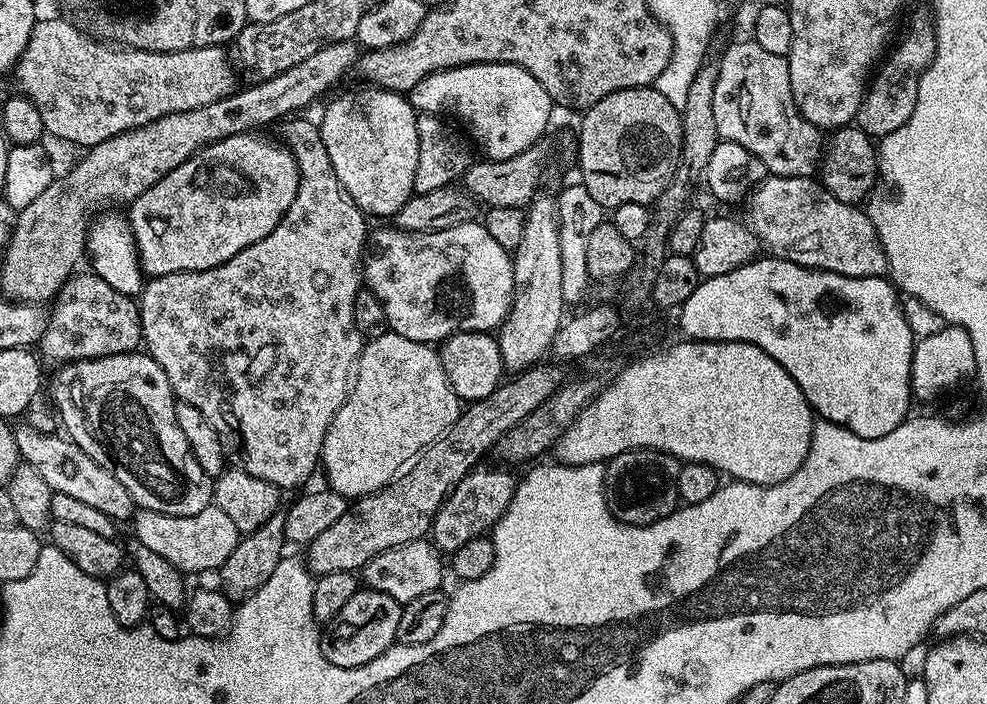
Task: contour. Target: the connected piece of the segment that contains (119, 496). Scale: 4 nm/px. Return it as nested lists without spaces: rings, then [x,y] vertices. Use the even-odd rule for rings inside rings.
[[[21,423],[21,428],[15,429],[16,445],[20,451],[21,461],[27,467],[38,470],[42,478],[46,478],[46,486],[50,486],[53,492],[70,494],[94,506],[94,510],[102,510],[111,520],[117,522],[131,521],[138,511],[138,505],[133,500],[130,490],[114,478],[110,470],[98,466],[90,454],[86,454],[72,440],[64,434],[39,433],[28,425]]]

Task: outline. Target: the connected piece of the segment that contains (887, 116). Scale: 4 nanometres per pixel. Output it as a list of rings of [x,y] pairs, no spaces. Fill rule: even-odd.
[[[928,14],[914,17],[908,24],[908,33],[905,34],[904,41],[898,44],[887,53],[886,59],[875,69],[868,87],[864,89],[864,97],[858,106],[858,114],[854,121],[855,127],[873,138],[898,130],[898,126],[905,124],[910,114],[914,114],[914,106],[918,102],[920,73],[928,69],[936,53],[933,17]]]

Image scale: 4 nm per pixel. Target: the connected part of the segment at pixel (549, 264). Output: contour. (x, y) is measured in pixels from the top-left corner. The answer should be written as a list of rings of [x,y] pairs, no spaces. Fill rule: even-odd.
[[[537,195],[526,209],[526,230],[522,242],[511,253],[514,270],[514,294],[508,317],[498,329],[505,369],[523,370],[535,366],[549,355],[554,334],[566,319],[562,294],[562,249],[559,241],[559,206],[557,197]]]

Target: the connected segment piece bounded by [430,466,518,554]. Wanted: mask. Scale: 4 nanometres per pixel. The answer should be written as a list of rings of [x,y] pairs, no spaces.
[[[477,466],[456,484],[444,499],[444,505],[436,511],[430,529],[431,543],[440,549],[441,553],[451,554],[470,542],[470,538],[485,535],[495,528],[502,514],[508,511],[510,502],[516,493],[517,477],[512,477],[504,468],[484,468]]]

